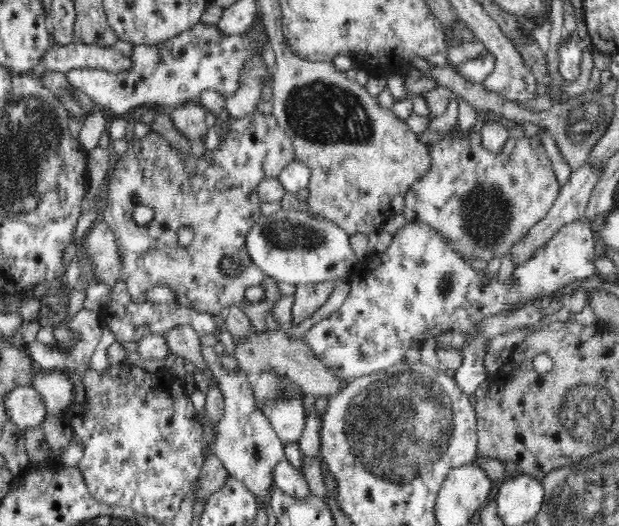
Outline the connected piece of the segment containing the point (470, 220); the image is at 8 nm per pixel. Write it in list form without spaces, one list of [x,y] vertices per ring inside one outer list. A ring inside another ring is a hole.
[[[468,132],[458,138],[443,139],[436,143],[437,147],[433,147],[430,151],[431,154],[431,167],[427,169],[427,172],[403,195],[404,196],[404,208],[403,216],[407,222],[410,221],[422,221],[426,225],[432,226],[434,229],[438,229],[447,241],[454,245],[454,248],[459,253],[463,254],[463,257],[468,258],[468,261],[472,259],[480,259],[480,261],[490,261],[490,259],[500,259],[504,257],[508,251],[512,249],[515,242],[521,241],[524,235],[527,235],[528,230],[537,224],[541,219],[547,216],[548,211],[555,202],[555,199],[559,196],[561,186],[557,180],[555,171],[553,170],[552,162],[546,153],[546,148],[542,145],[542,142],[537,138],[509,138],[503,145],[499,153],[493,153],[482,145],[481,133]]]

